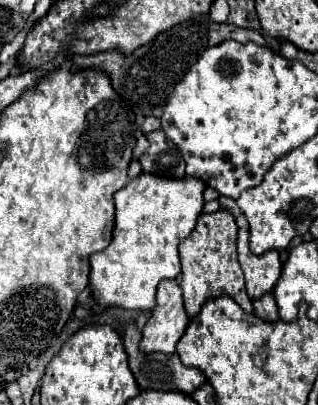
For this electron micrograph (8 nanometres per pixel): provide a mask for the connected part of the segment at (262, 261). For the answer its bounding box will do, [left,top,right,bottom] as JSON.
[237,214,283,300]

